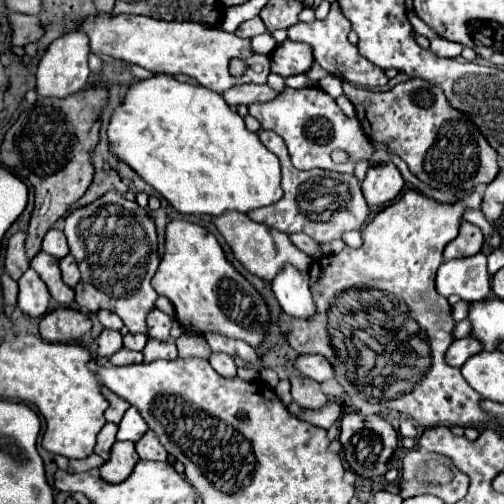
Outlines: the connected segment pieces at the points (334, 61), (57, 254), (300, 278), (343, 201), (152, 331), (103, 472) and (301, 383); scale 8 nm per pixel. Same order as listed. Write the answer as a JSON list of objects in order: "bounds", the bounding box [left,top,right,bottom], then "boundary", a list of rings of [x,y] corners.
[{"bounds":[288,2,388,88],"boundary":[[[332,2],[332,8],[330,8],[330,14],[326,20],[314,20],[312,24],[304,24],[304,22],[298,22],[294,26],[288,28],[288,40],[294,40],[294,42],[306,42],[308,46],[312,46],[314,50],[314,60],[328,72],[328,74],[336,74],[338,78],[342,80],[348,80],[350,84],[356,84],[356,86],[370,86],[370,88],[376,88],[376,86],[384,86],[388,82],[388,78],[384,76],[384,70],[378,68],[376,64],[370,64],[364,56],[360,56],[360,52],[356,50],[354,44],[350,44],[348,40],[348,32],[350,32],[350,22],[342,16],[340,8],[338,8],[338,2]]]},{"bounds":[42,230,68,258],"boundary":[[[50,230],[46,236],[44,236],[44,242],[42,242],[42,250],[52,254],[54,258],[64,258],[68,254],[68,244],[66,244],[66,236],[64,232],[60,230]]]},{"bounds":[272,266,316,320],"boundary":[[[286,266],[274,280],[272,290],[282,306],[282,310],[292,318],[310,320],[316,316],[316,304],[312,300],[308,274],[298,272],[292,266]]]},{"bounds":[248,130,370,244],"boundary":[[[260,130],[258,136],[262,140],[262,144],[280,158],[284,196],[274,206],[250,210],[248,218],[252,218],[254,222],[268,224],[268,226],[272,226],[276,230],[282,230],[286,234],[304,232],[320,244],[342,238],[344,232],[362,228],[362,224],[366,222],[366,218],[370,214],[370,208],[368,208],[368,204],[362,196],[362,190],[360,190],[360,184],[358,184],[356,176],[326,172],[326,170],[312,170],[312,172],[296,170],[290,162],[284,140],[276,132]]]},{"bounds":[148,308,172,340],"boundary":[[[154,308],[148,318],[148,336],[150,338],[158,338],[158,340],[170,340],[170,328],[172,328],[172,318],[164,312],[160,312],[158,308]]]},{"bounds":[100,442,140,484],"boundary":[[[116,442],[110,452],[110,460],[100,468],[100,478],[112,484],[122,482],[132,474],[132,468],[138,460],[140,458],[132,442]]]},{"bounds":[290,378,328,410],"boundary":[[[290,378],[292,382],[292,398],[306,410],[318,410],[328,404],[328,398],[320,390],[320,384],[310,378]]]}]

